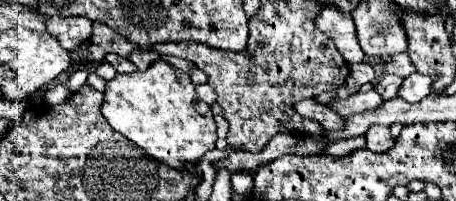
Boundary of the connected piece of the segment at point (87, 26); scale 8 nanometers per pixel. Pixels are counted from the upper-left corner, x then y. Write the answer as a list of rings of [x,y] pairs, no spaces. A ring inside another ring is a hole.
[[[51,17],[47,31],[55,35],[65,49],[75,51],[93,33],[93,21],[85,17]]]

